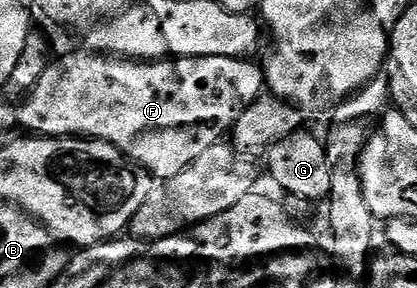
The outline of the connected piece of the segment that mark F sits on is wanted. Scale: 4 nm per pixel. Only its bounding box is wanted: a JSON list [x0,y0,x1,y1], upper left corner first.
[17,49,265,181]

